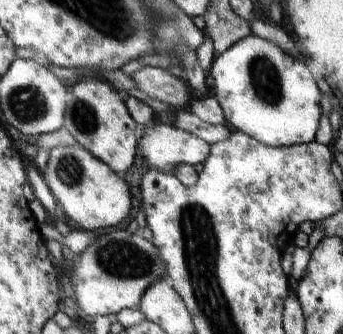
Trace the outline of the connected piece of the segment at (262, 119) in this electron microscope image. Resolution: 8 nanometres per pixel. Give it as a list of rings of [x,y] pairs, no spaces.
[[[251,34],[218,55],[208,74],[215,80],[211,94],[221,105],[226,124],[232,130],[244,132],[270,147],[319,139],[315,132],[323,114],[321,90],[307,66],[285,54],[278,44]]]

